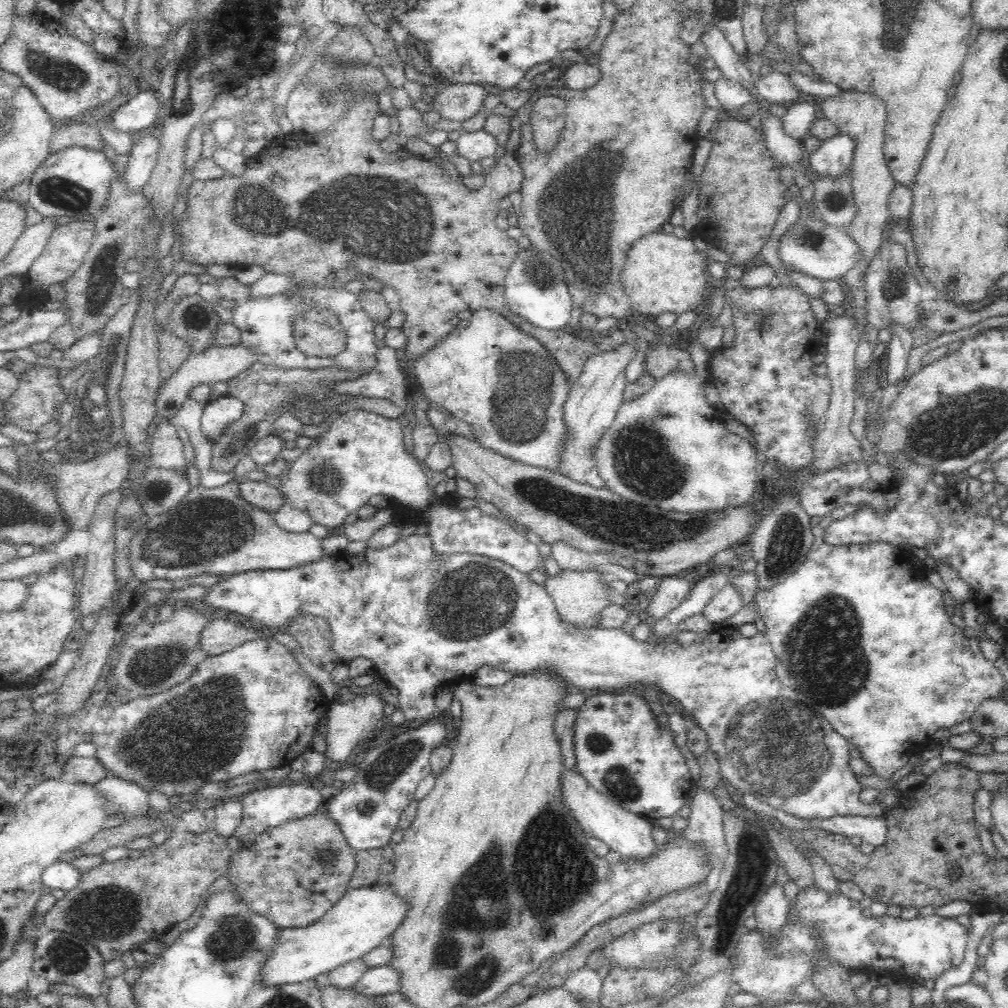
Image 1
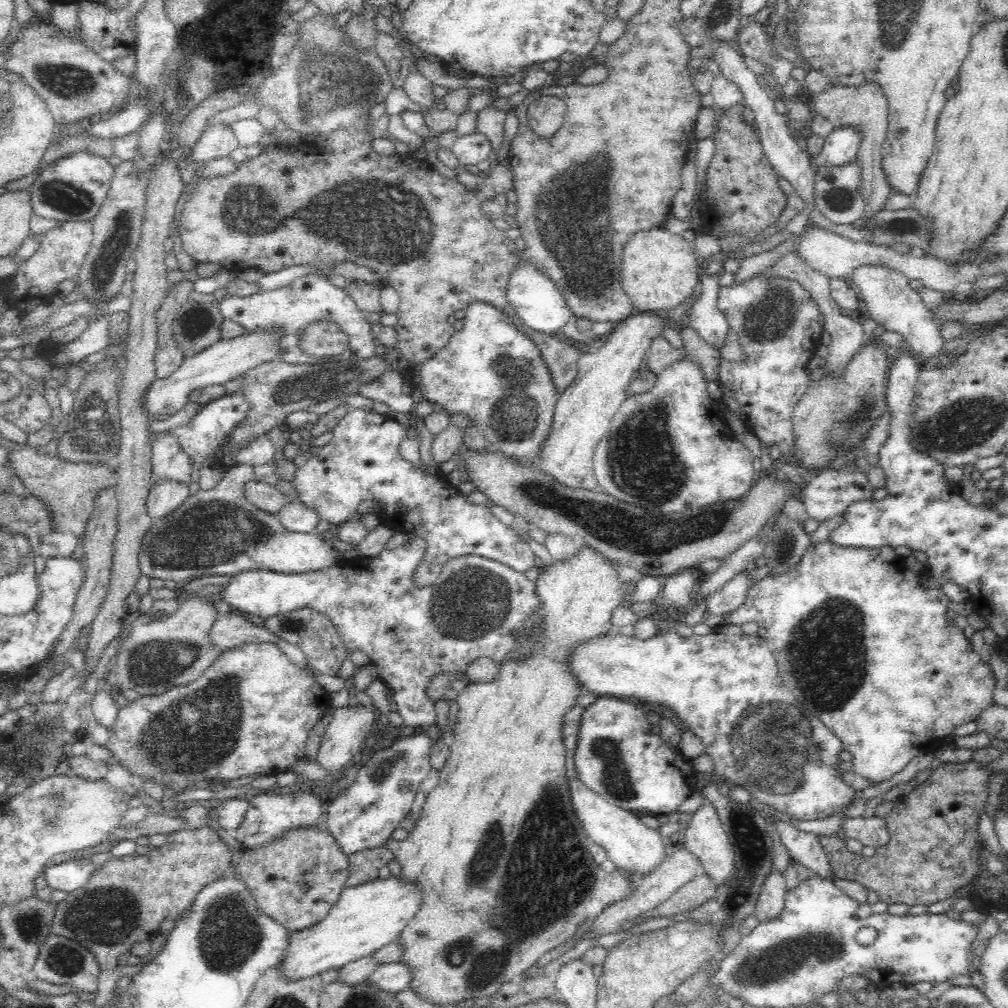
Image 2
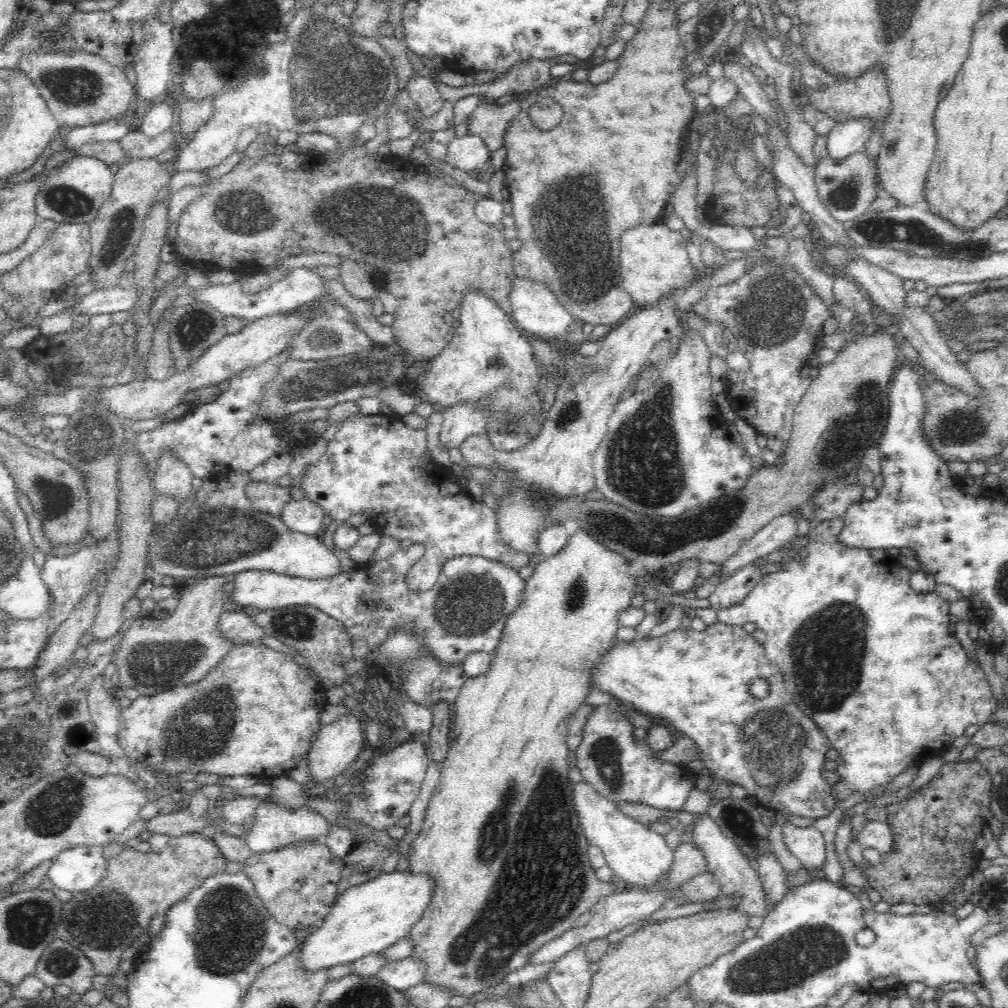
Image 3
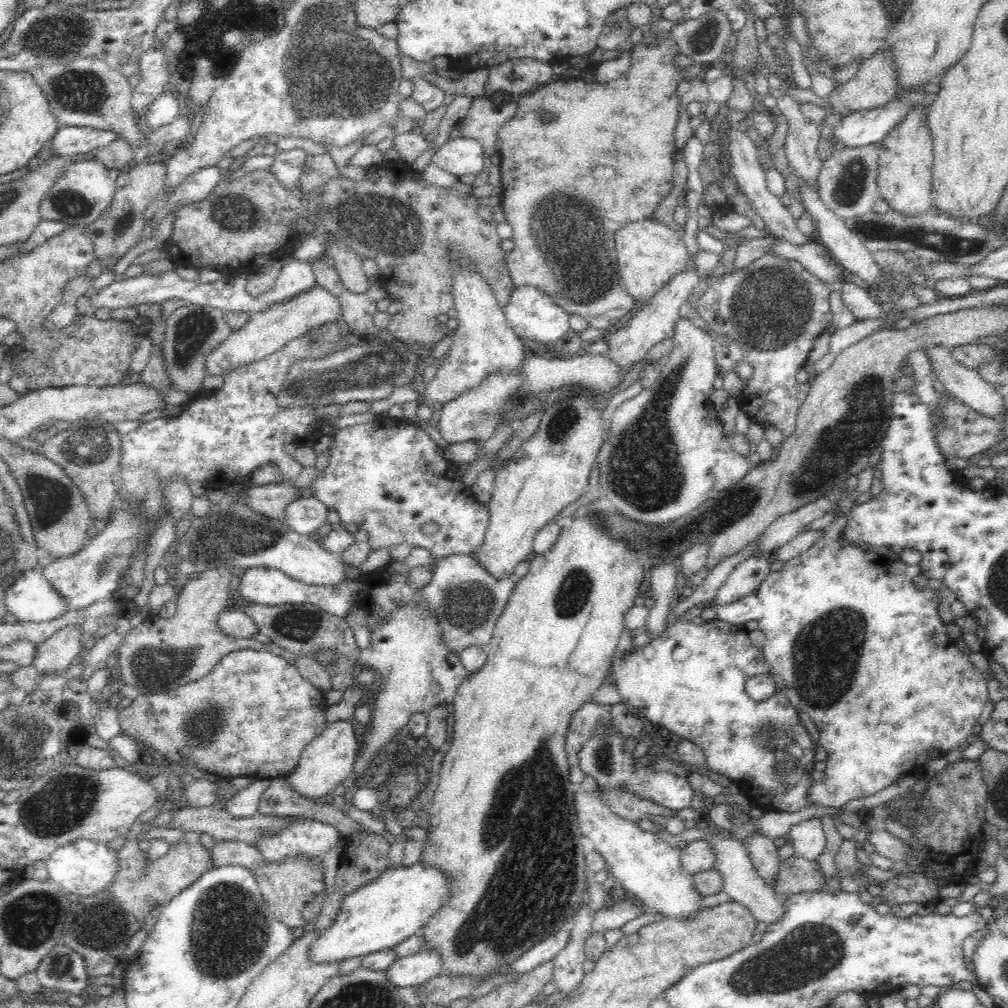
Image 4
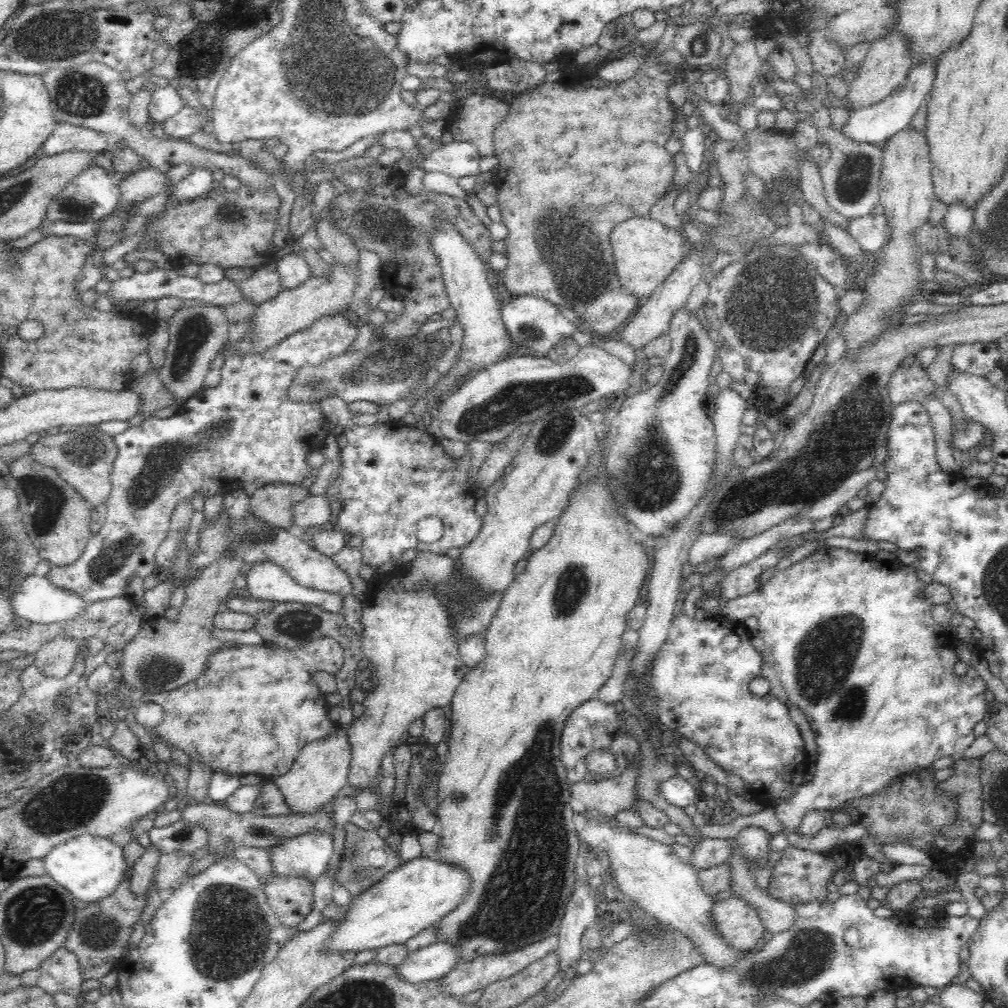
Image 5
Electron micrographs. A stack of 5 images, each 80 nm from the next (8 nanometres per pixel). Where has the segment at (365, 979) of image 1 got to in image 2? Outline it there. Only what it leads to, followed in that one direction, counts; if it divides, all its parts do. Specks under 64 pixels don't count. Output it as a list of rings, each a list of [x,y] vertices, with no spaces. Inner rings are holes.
[[[401,960],[376,967],[367,977],[367,982],[382,990],[397,993],[408,988],[412,977],[410,967]]]

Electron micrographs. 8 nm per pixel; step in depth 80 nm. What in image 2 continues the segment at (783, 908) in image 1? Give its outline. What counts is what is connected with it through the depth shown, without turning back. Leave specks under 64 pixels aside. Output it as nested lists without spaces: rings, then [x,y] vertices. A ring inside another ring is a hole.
[[[770,870],[764,880],[764,885],[755,906],[755,916],[760,922],[776,918],[784,908],[785,896],[788,892],[786,880],[782,872]]]

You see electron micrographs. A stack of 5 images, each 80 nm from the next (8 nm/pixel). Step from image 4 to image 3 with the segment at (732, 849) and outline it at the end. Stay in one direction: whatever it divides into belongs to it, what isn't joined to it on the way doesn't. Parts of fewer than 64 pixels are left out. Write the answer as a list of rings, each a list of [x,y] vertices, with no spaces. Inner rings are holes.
[[[704,813],[696,817],[689,830],[692,832],[692,842],[699,845],[700,850],[705,854],[709,870],[718,879],[721,887],[720,895],[738,897],[740,906],[750,916],[764,918],[767,914],[770,914],[776,904],[771,904],[767,899],[757,870],[747,861],[747,858],[739,851],[736,844],[720,831],[720,827],[714,820],[707,813]]]

